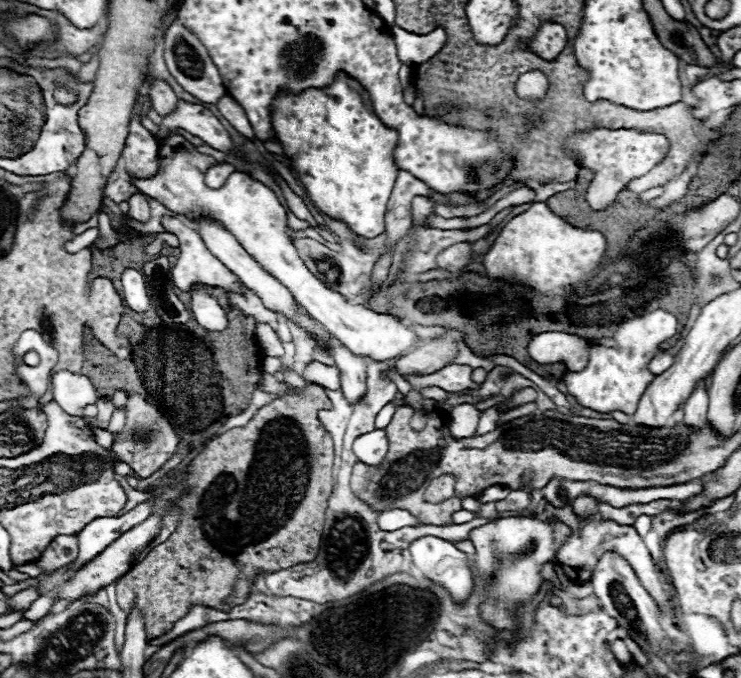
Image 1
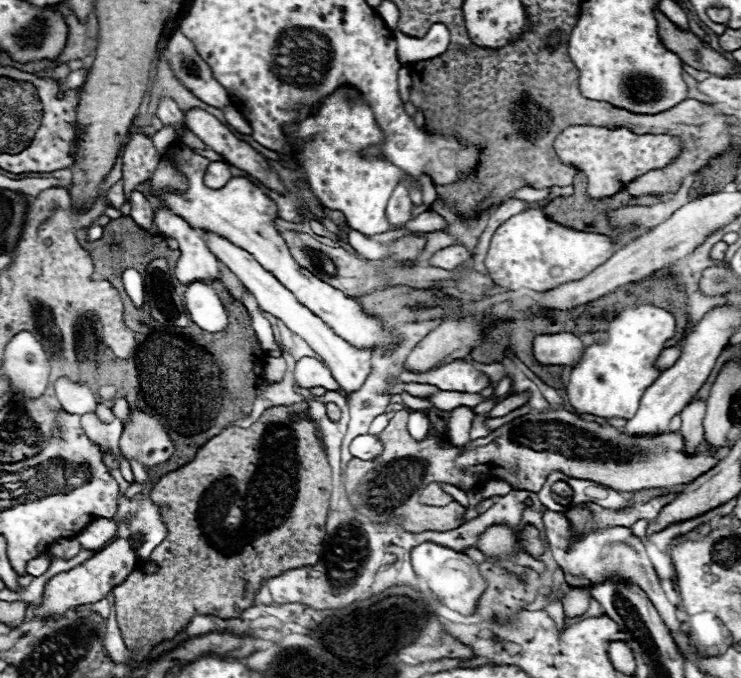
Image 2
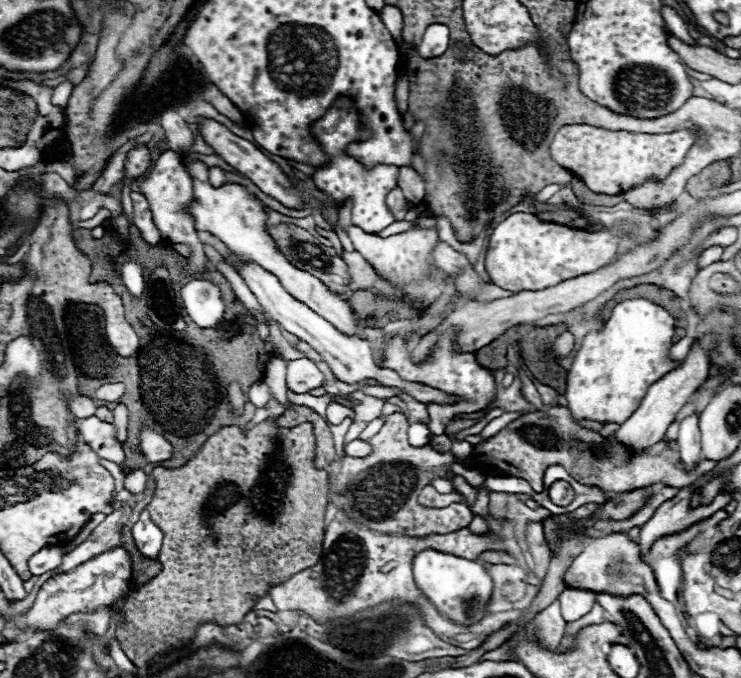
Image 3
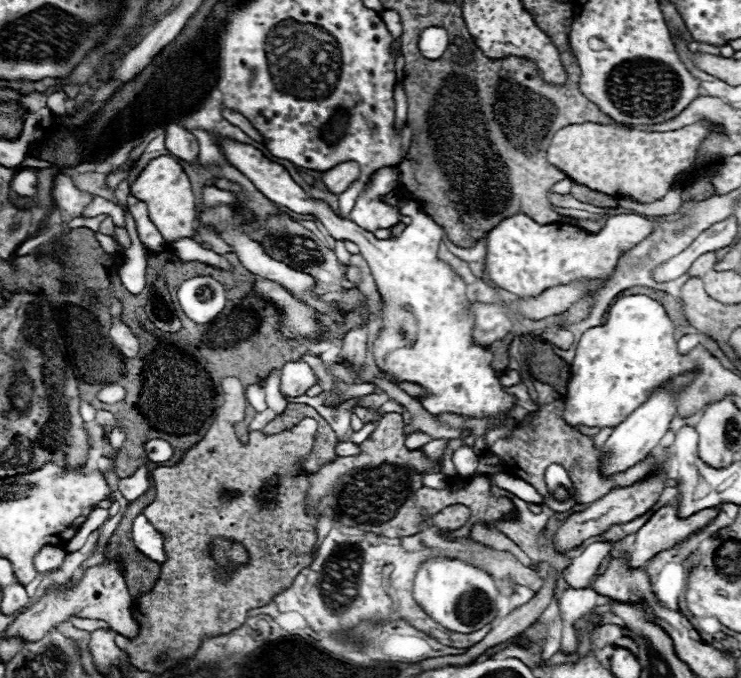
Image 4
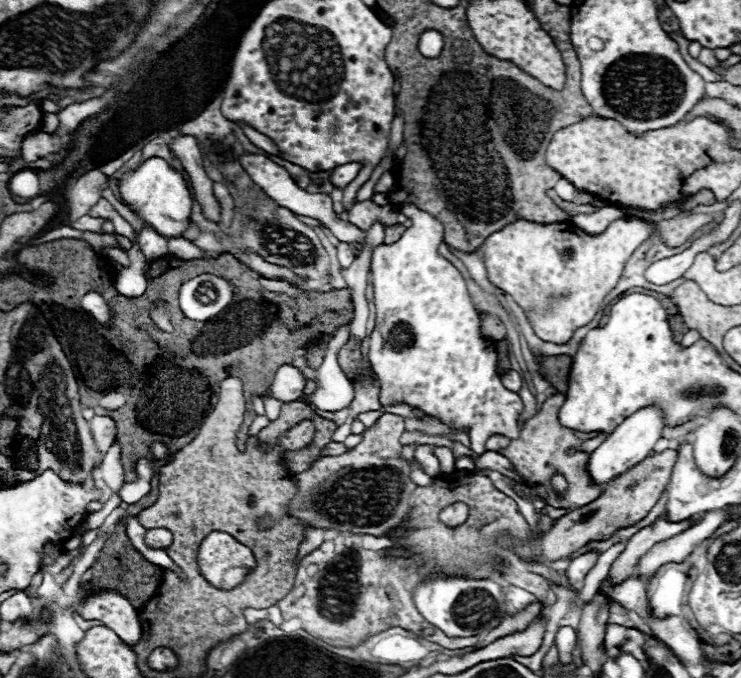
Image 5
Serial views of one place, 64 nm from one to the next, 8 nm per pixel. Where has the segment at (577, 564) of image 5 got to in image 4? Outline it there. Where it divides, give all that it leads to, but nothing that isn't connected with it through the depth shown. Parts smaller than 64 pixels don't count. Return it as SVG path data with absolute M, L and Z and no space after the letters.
M596 542L590 548L586 548L586 552L578 558L572 560L570 568L564 570L564 580L568 582L570 588L586 588L592 578L598 572L600 562L610 554L612 542Z

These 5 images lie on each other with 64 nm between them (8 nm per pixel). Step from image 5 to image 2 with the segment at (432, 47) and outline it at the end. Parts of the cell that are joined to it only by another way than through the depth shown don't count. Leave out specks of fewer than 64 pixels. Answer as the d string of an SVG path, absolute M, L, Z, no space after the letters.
M432 24L432 28L428 30L428 34L424 38L414 38L400 30L394 30L394 40L398 44L398 60L406 66L412 62L430 60L430 58L446 52L450 34L444 24Z

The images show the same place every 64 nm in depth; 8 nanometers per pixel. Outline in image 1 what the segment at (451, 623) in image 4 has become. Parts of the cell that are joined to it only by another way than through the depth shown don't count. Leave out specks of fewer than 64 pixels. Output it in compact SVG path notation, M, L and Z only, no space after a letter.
M422 536L410 544L412 562L434 582L446 586L446 590L458 600L466 600L472 592L472 570L468 554L460 552L454 544L436 538Z

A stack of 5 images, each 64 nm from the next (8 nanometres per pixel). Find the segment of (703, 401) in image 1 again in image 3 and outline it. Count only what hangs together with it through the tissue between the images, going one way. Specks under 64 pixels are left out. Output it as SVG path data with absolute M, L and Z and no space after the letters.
M690 414L680 422L678 432L678 446L682 456L682 466L694 468L694 464L700 460L700 428L698 428L700 414Z

